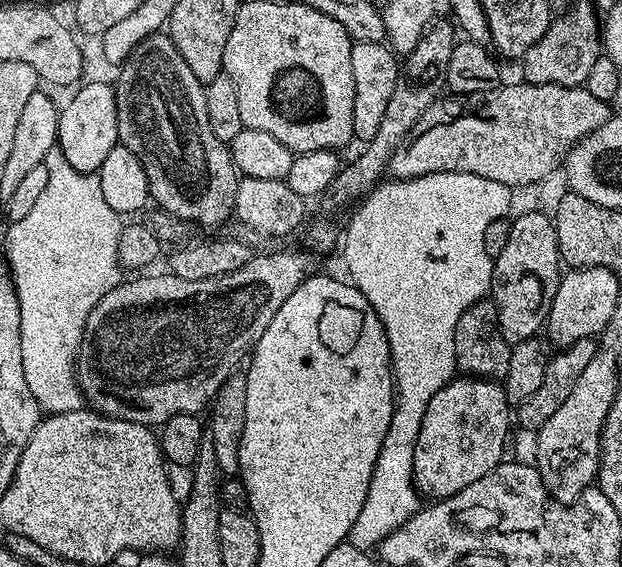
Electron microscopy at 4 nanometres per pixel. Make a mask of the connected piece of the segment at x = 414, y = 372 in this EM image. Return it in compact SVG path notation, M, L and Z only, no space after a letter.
M436 172L410 180L390 179L389 184L385 183L378 183L368 193L367 199L360 205L362 208L354 214L349 229L343 232L348 279L363 294L363 298L371 302L379 322L383 322L395 385L391 426L387 430L387 438L383 438L379 458L373 467L363 510L359 510L359 518L355 518L355 526L351 526L349 531L348 543L366 550L376 549L387 534L401 528L403 522L419 511L419 493L413 485L413 455L419 430L423 426L423 414L427 410L427 402L431 402L431 398L435 398L435 394L439 394L439 390L443 390L443 386L454 379L458 371L455 326L459 326L459 318L463 318L473 304L490 295L494 257L483 250L483 234L491 222L504 220L510 215L509 203L514 194L502 182L463 172Z

